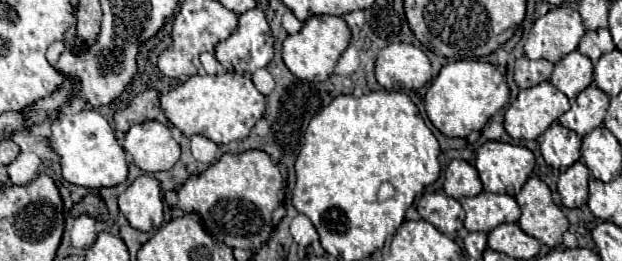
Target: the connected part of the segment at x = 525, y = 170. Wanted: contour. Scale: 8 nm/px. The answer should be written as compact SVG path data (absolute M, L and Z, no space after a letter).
M487 141L477 149L475 167L483 181L483 189L491 193L519 193L533 165L535 157L523 145Z

